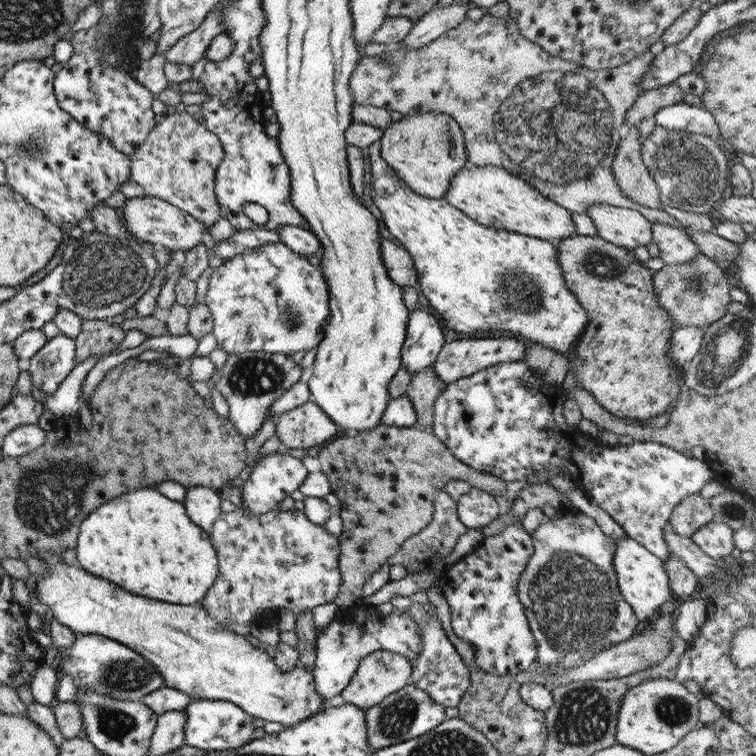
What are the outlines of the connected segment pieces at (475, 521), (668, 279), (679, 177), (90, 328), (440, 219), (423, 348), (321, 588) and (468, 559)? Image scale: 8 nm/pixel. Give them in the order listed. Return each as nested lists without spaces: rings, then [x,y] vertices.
[[[471,487],[469,492],[456,500],[457,518],[466,528],[483,528],[497,522],[499,508],[489,493],[483,489]]]
[[[698,253],[694,258],[681,264],[663,265],[661,269],[652,271],[653,294],[660,308],[668,315],[673,330],[681,326],[704,326],[711,325],[720,320],[726,313],[726,306],[731,302],[729,289],[734,283],[727,267],[719,264],[716,260]]]
[[[656,125],[640,142],[640,156],[658,187],[658,200],[662,205],[705,215],[714,211],[726,191],[730,156],[709,137]]]
[[[86,320],[80,322],[80,332],[74,338],[75,344],[75,356],[77,363],[83,362],[85,358],[89,356],[95,356],[96,354],[107,354],[112,352],[119,346],[120,342],[125,336],[123,330],[118,325],[112,325],[106,322],[107,320]]]
[[[379,139],[367,146],[367,156],[373,205],[381,212],[387,232],[403,246],[413,260],[414,273],[427,304],[451,330],[507,330],[553,349],[560,355],[573,349],[588,319],[561,276],[555,242],[481,225],[470,220],[443,197],[429,199],[412,192],[381,158]]]
[[[421,308],[408,312],[405,340],[400,348],[401,367],[415,374],[433,364],[443,342],[443,334],[436,319]]]
[[[235,507],[231,512],[222,512],[211,525],[211,542],[215,546],[218,577],[200,600],[203,609],[217,624],[231,630],[233,624],[255,624],[267,616],[277,616],[281,608],[301,614],[319,604],[333,602],[341,582],[339,573],[339,539],[327,532],[323,525],[313,524],[302,511],[267,511],[259,515],[245,513],[243,507]]]
[[[520,521],[502,524],[503,531],[483,537],[470,554],[446,566],[438,579],[450,612],[451,632],[469,643],[479,670],[495,676],[525,672],[537,657],[535,639],[517,598],[517,581],[533,553],[530,535]]]

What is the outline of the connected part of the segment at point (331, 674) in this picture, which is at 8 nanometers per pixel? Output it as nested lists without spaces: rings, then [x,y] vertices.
[[[371,606],[358,608],[342,608],[337,616],[325,626],[321,632],[315,634],[315,661],[312,669],[312,680],[314,692],[323,700],[329,700],[339,695],[349,683],[358,666],[366,654],[377,650],[387,650],[402,654],[412,665],[421,646],[421,638],[417,634],[416,622],[409,616],[408,612],[397,612],[393,607],[387,616],[381,616],[379,611],[373,610]]]

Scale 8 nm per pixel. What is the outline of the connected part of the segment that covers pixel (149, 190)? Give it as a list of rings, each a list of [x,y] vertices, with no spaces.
[[[168,111],[128,156],[129,180],[137,183],[145,196],[165,200],[182,212],[187,212],[194,220],[201,221],[208,230],[221,217],[214,196],[214,174],[222,158],[223,150],[215,134],[211,134],[191,114]]]

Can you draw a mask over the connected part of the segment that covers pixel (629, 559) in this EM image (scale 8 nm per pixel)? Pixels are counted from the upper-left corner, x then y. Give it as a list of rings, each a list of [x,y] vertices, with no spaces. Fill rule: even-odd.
[[[625,536],[615,542],[615,554],[613,554],[613,571],[617,588],[623,600],[629,604],[637,620],[649,618],[663,602],[670,598],[668,576],[661,560],[651,552],[645,550],[636,540]]]

